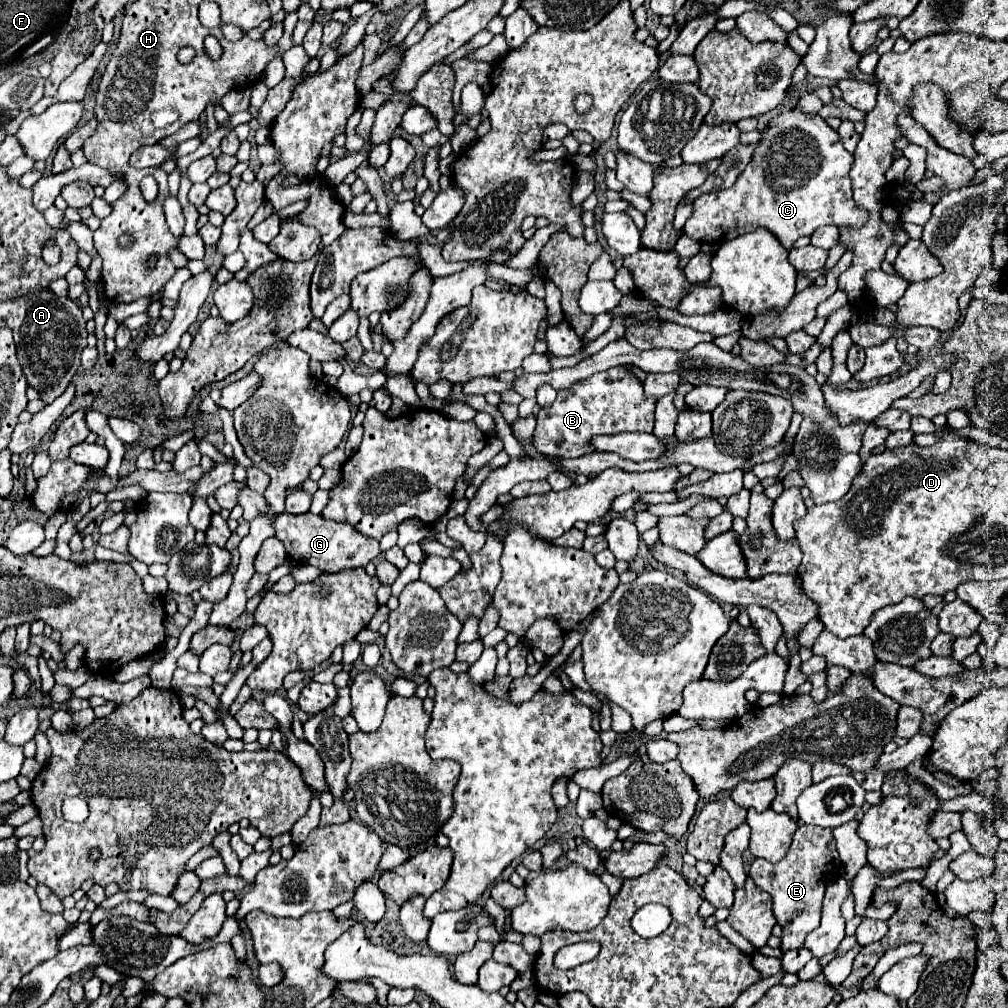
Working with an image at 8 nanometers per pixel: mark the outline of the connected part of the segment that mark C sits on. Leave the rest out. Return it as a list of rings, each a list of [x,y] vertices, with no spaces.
[[[788,109],[776,115],[762,135],[764,141],[734,187],[704,193],[694,201],[694,213],[684,225],[688,237],[700,243],[722,243],[760,225],[772,231],[786,249],[792,249],[798,237],[812,235],[822,225],[858,229],[868,221],[868,213],[862,213],[852,199],[848,177],[852,155],[822,117]]]

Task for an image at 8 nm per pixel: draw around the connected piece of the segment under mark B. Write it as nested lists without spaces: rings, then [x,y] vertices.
[[[624,367],[602,371],[558,391],[556,401],[550,407],[542,407],[536,417],[534,447],[546,455],[572,459],[596,451],[592,445],[594,435],[614,435],[624,431],[652,433],[656,401],[658,399],[644,395],[642,381],[632,371],[626,371]]]

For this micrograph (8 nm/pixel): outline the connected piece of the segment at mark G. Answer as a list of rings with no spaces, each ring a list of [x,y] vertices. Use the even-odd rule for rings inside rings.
[[[282,513],[274,521],[274,527],[276,527],[276,537],[286,545],[288,559],[296,563],[308,563],[308,565],[320,567],[328,573],[366,567],[380,553],[380,545],[376,539],[360,535],[358,531],[354,531],[354,527],[346,523],[326,521],[320,515],[312,515],[312,513],[304,513],[304,515]]]

